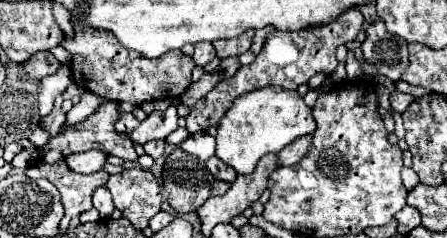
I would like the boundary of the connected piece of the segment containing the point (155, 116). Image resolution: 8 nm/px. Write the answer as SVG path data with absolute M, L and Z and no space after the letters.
M168 106L164 112L152 112L140 126L132 132L132 142L146 144L154 138L166 138L170 132L178 128L176 106Z

